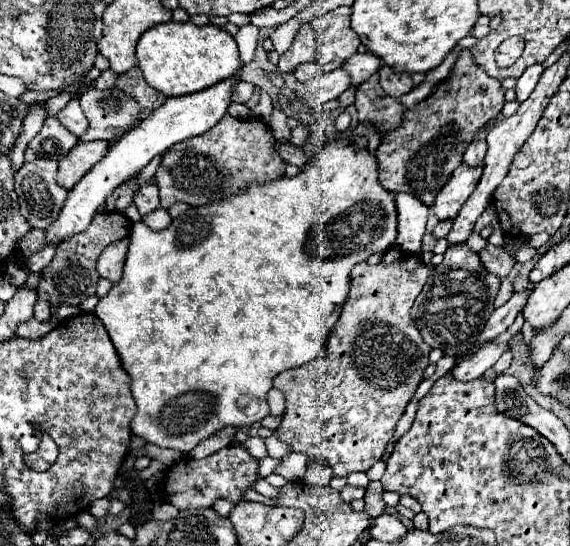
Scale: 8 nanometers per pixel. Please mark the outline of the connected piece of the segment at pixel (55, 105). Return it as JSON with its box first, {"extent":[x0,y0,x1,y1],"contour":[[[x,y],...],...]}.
{"extent":[45,92,71,116],"contour":[[[61,92],[61,94],[59,94],[59,96],[55,96],[55,98],[49,98],[49,100],[47,100],[47,104],[45,104],[45,106],[47,106],[49,116],[51,116],[51,114],[57,114],[57,112],[59,112],[59,110],[69,102],[69,100],[71,100],[71,96],[69,96],[67,92]]]}

